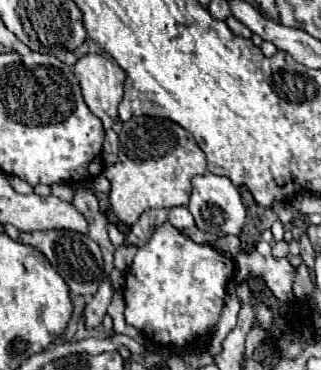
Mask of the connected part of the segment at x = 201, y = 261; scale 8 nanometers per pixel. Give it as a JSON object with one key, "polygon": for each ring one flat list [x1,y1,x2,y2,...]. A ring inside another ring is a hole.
{"polygon":[[166,221,158,225,150,241,138,249,126,271,126,323,156,343,184,345,196,335,208,333,218,323,224,287,232,277,234,265,216,247,192,241]]}

